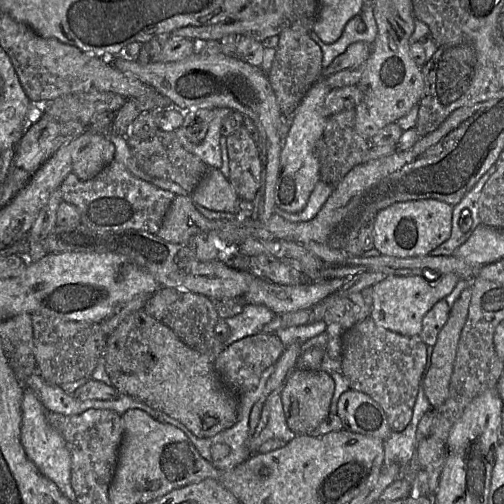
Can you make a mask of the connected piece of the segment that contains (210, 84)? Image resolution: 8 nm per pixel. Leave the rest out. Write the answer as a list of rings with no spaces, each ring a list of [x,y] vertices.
[[[195,51],[189,57],[174,62],[155,62],[142,64],[136,59],[127,59],[119,55],[114,57],[105,57],[109,62],[122,73],[134,76],[140,81],[150,85],[157,92],[166,96],[173,107],[185,112],[198,108],[228,108],[240,112],[243,116],[249,116],[255,123],[257,135],[257,147],[260,152],[262,161],[262,197],[259,202],[259,222],[265,224],[274,213],[275,200],[274,191],[276,181],[279,175],[280,153],[282,148],[282,135],[284,139],[289,131],[287,118],[284,118],[280,107],[277,103],[275,93],[268,80],[267,73],[263,72],[260,67],[252,66],[235,57],[230,57],[222,52],[219,53],[202,53]]]

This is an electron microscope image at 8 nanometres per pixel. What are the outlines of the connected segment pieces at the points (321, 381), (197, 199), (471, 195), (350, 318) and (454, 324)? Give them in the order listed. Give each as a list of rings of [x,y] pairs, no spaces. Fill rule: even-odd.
[[[295,369],[280,390],[286,423],[296,435],[309,434],[328,416],[334,393],[334,381],[321,369]]]
[[[209,167],[205,176],[190,193],[190,197],[194,204],[232,214],[238,214],[241,200],[224,174],[213,167]]]
[[[494,164],[465,194],[462,200],[453,206],[451,235],[445,242],[432,250],[429,256],[453,255],[454,251],[470,237],[474,229],[482,225],[478,215],[477,202],[483,186],[495,170]]]
[[[360,292],[333,293],[313,306],[314,318],[327,324],[338,323],[344,329],[370,318],[369,307]]]
[[[470,283],[453,303],[448,320],[433,347],[431,365],[424,378],[424,392],[433,408],[441,406],[448,398],[458,343],[467,319],[471,295]]]

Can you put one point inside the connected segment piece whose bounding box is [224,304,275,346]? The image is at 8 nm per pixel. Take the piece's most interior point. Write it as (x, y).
(251, 320)

